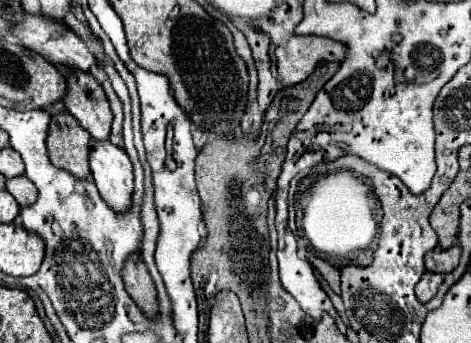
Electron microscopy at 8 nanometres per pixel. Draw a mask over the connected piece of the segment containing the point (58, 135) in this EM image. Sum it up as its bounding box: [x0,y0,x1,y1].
[47,113,89,179]

